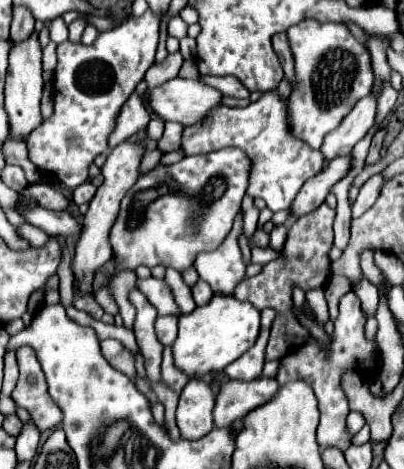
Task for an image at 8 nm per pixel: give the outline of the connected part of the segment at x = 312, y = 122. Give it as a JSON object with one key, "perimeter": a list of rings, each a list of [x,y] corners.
{"perimeter":[[[305,19],[287,29],[289,47],[295,59],[295,85],[287,101],[291,133],[309,147],[319,149],[325,135],[335,131],[351,107],[373,87],[371,57],[343,23]]]}

